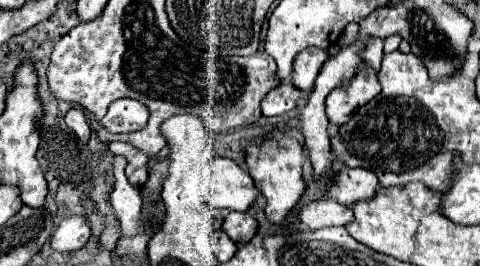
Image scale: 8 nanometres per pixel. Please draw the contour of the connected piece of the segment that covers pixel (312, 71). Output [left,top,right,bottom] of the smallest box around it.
[290,47,330,93]

